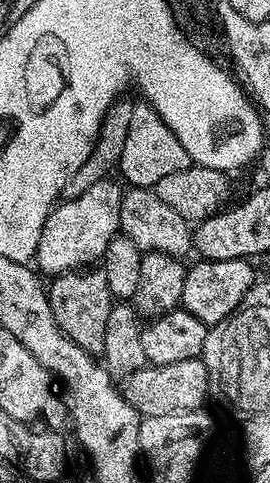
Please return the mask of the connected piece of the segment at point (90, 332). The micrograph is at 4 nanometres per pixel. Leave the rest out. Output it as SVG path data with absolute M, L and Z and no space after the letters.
M93 266L88 270L63 272L54 275L50 280L47 284L47 293L57 326L63 330L63 334L69 340L75 342L77 349L86 357L100 357L104 350L104 330L111 307L111 297L104 271L100 267Z

